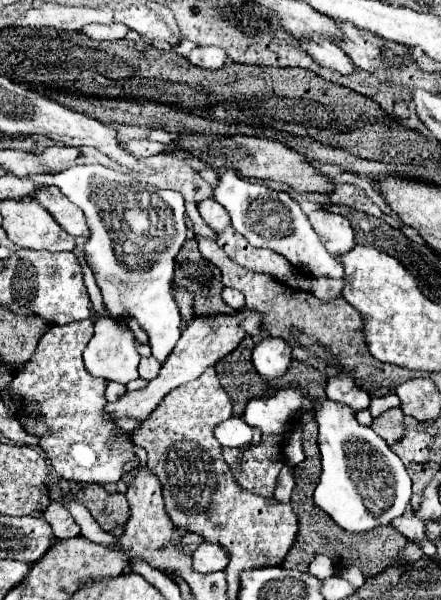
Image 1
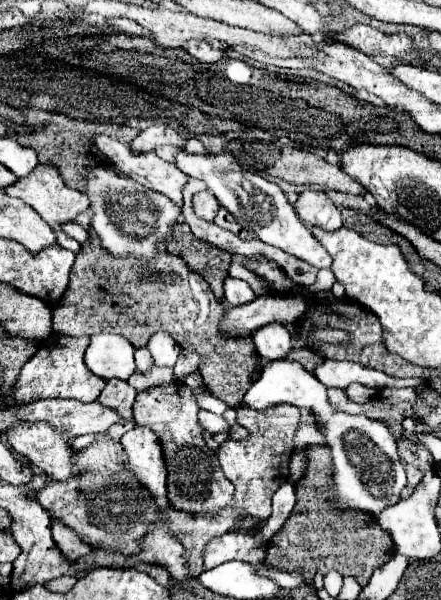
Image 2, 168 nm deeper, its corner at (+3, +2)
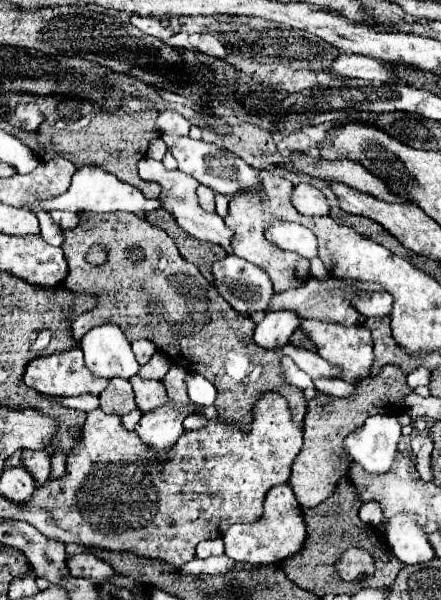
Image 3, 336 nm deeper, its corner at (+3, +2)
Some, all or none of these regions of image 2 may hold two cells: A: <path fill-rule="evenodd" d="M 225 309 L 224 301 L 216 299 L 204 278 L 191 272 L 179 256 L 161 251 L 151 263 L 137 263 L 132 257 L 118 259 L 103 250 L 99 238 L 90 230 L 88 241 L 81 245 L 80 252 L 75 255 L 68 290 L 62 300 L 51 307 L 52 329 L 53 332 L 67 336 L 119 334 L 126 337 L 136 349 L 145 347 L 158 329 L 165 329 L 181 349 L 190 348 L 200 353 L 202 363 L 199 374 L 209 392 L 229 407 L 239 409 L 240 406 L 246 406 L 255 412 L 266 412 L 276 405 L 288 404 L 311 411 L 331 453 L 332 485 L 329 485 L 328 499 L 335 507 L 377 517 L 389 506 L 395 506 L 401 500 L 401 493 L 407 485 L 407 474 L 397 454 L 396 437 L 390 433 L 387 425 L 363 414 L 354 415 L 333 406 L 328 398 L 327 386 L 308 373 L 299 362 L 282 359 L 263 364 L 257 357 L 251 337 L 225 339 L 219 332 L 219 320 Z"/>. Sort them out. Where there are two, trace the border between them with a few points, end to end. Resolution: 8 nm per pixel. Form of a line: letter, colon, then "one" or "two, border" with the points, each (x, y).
A: two, border (262, 363), (258, 376), (235, 407)

